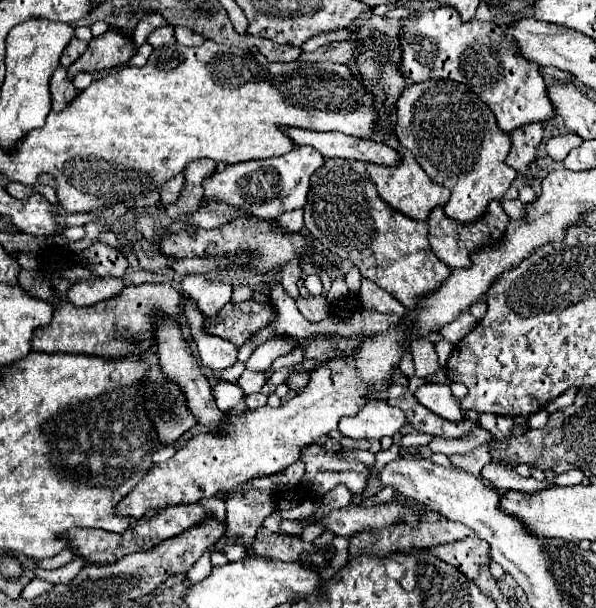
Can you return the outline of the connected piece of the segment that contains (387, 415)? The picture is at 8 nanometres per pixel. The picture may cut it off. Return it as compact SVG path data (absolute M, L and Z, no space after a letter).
M370 399L362 411L354 417L344 417L338 425L340 433L350 439L380 439L384 435L398 433L406 423L402 409L382 403L380 399Z

